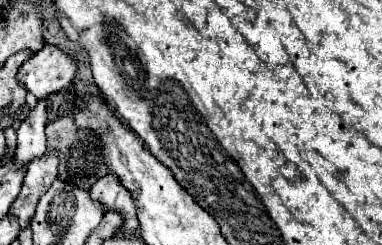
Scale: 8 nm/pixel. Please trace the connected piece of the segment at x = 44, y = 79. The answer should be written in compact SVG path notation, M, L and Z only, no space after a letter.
M46 43L40 51L22 63L18 79L40 99L70 87L76 73L78 61L72 55L64 53L60 47Z

